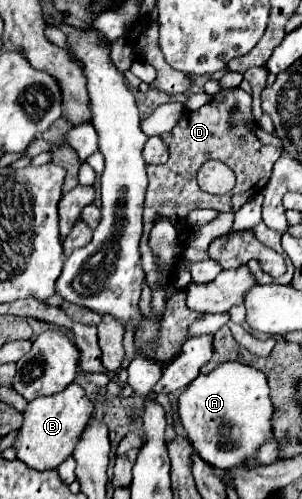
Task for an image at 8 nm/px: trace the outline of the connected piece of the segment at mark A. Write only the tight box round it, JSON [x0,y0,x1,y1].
[178,363,272,469]

